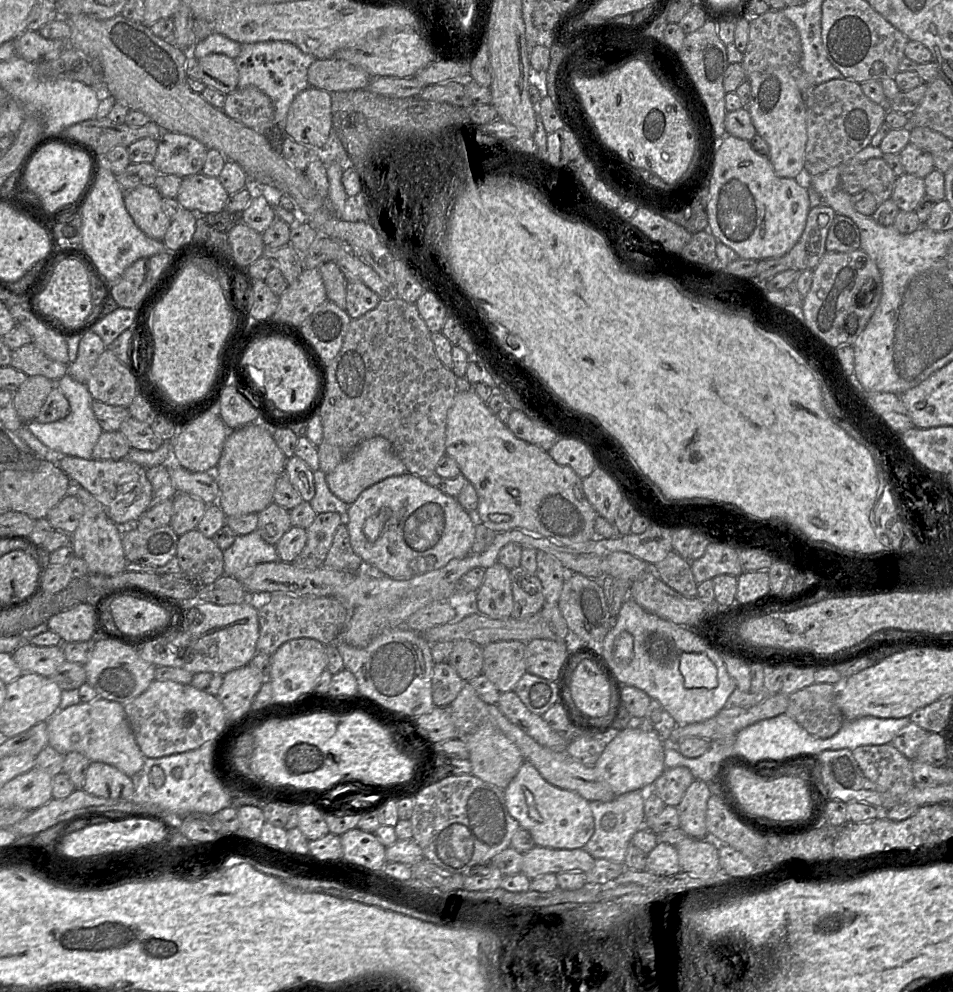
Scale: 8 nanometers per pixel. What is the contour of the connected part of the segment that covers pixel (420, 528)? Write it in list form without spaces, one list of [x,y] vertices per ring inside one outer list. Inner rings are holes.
[[[407,472],[388,477],[361,492],[348,506],[344,523],[351,547],[362,559],[364,570],[405,580],[440,569],[452,559],[469,555],[475,539],[476,519],[474,514],[462,508],[455,497]],[[380,511],[387,511],[389,516],[379,537],[370,541],[364,534],[364,525],[368,518]]]

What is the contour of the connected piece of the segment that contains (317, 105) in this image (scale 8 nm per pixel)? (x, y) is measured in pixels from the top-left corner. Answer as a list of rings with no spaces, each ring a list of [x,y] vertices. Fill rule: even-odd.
[[[315,87],[298,93],[286,116],[286,136],[323,150],[332,132],[332,94]]]

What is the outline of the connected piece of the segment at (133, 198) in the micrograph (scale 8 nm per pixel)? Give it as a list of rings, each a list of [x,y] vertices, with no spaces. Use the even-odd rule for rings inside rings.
[[[138,186],[124,191],[124,204],[135,225],[148,237],[161,241],[171,223],[171,219],[163,210],[162,198],[154,186]]]

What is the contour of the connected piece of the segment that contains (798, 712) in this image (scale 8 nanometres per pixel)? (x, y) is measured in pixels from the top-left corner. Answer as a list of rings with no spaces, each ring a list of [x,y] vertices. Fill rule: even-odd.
[[[814,683],[788,696],[786,714],[810,735],[827,739],[836,734],[844,723],[837,706],[839,686]]]

